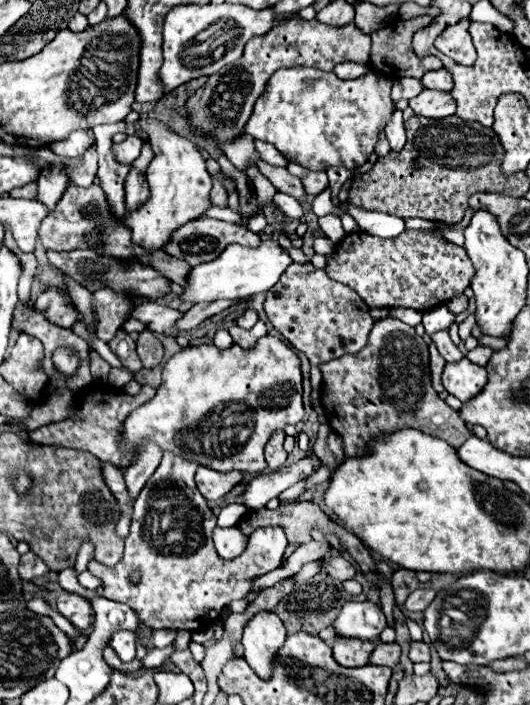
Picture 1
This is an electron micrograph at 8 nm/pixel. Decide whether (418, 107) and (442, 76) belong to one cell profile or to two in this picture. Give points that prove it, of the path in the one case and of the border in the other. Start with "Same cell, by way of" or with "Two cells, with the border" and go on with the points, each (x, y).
Two cells, with the border (425, 88), (450, 92)

